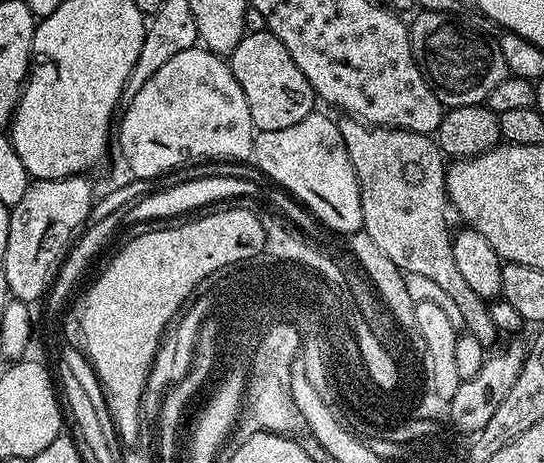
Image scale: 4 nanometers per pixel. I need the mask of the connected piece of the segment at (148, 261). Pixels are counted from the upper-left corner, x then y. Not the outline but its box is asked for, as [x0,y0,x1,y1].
[78,209,266,445]

